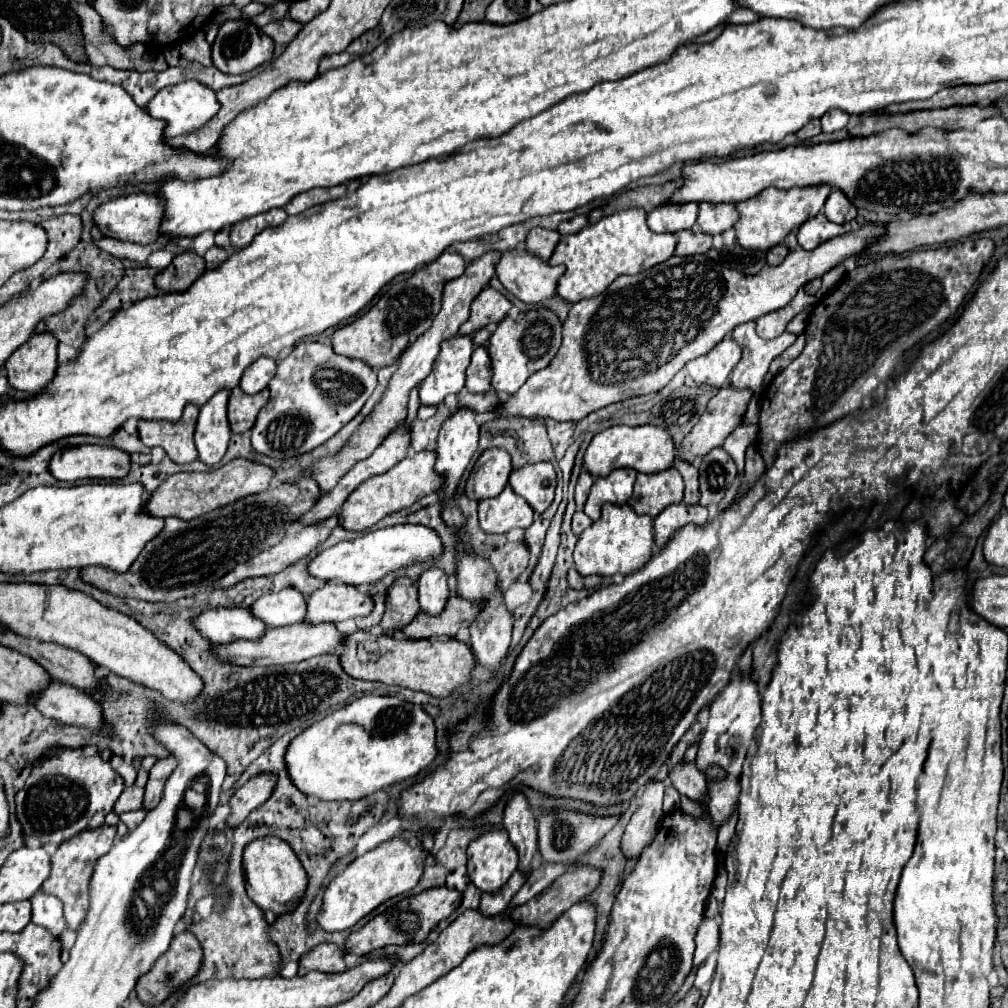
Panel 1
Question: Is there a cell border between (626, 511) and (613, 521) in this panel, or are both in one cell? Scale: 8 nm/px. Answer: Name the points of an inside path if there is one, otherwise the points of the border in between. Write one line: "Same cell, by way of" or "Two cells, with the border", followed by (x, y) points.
Same cell, by way of (619, 517)

